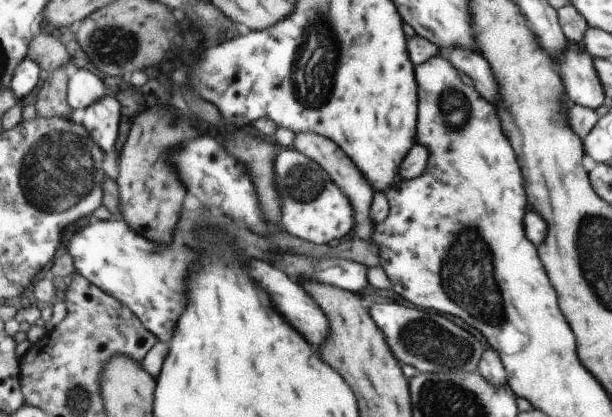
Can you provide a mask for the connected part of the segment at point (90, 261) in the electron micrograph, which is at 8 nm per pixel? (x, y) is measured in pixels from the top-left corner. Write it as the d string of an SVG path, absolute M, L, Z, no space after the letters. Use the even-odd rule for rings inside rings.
M121 218L87 223L73 235L66 251L74 258L76 273L123 301L160 341L168 343L174 337L176 321L186 309L184 279L196 259L190 249L152 243L130 229L128 221Z

